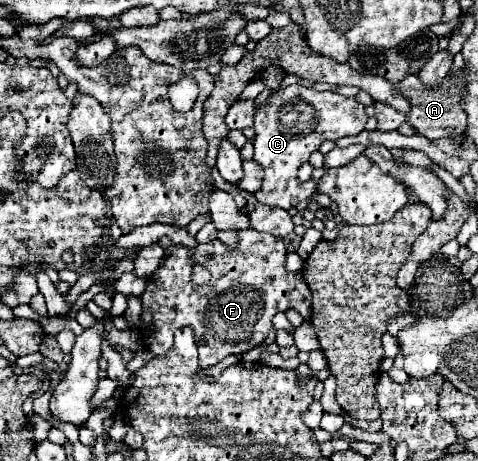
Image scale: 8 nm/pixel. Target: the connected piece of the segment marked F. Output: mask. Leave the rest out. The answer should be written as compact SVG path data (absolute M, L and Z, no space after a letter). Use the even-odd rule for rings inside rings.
M255 229L239 231L239 243L233 249L219 239L199 243L193 251L183 245L173 245L171 255L161 259L141 295L143 313L139 329L145 347L155 357L165 355L171 349L173 333L181 327L191 327L205 369L213 367L227 355L241 355L263 345L277 311L295 307L305 319L309 319L311 291L301 273L291 275L285 271L285 257L287 249L281 237ZM193 263L201 263L211 271L211 281L207 285L197 287L191 283Z

